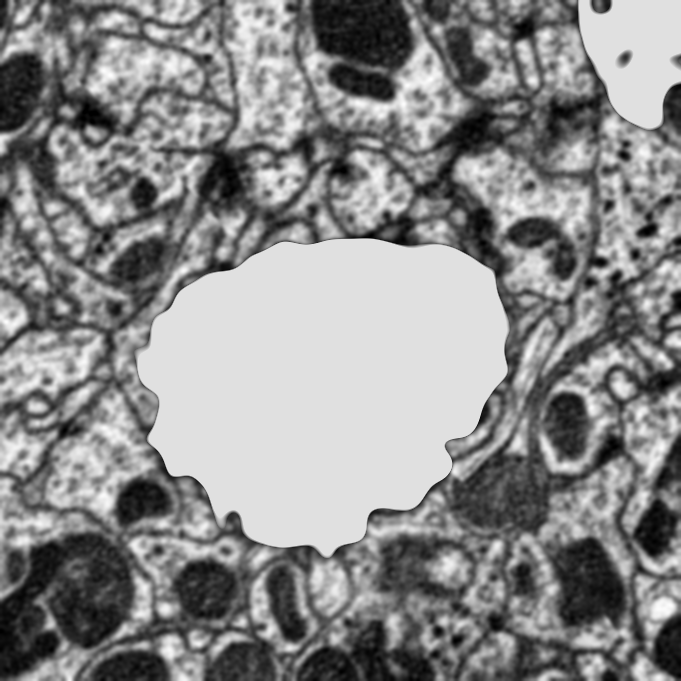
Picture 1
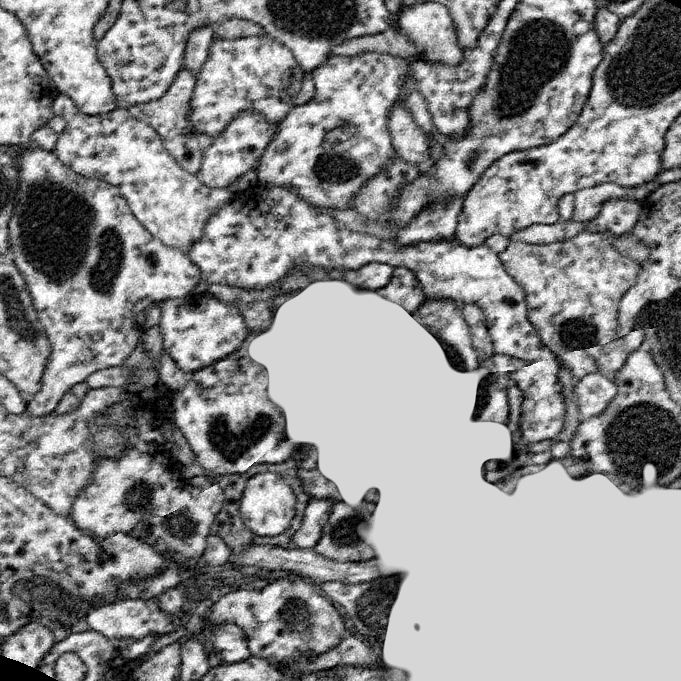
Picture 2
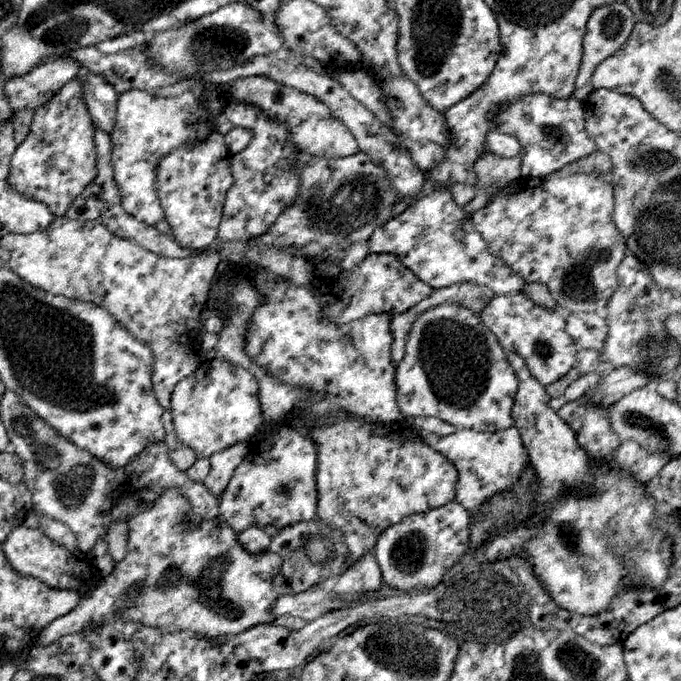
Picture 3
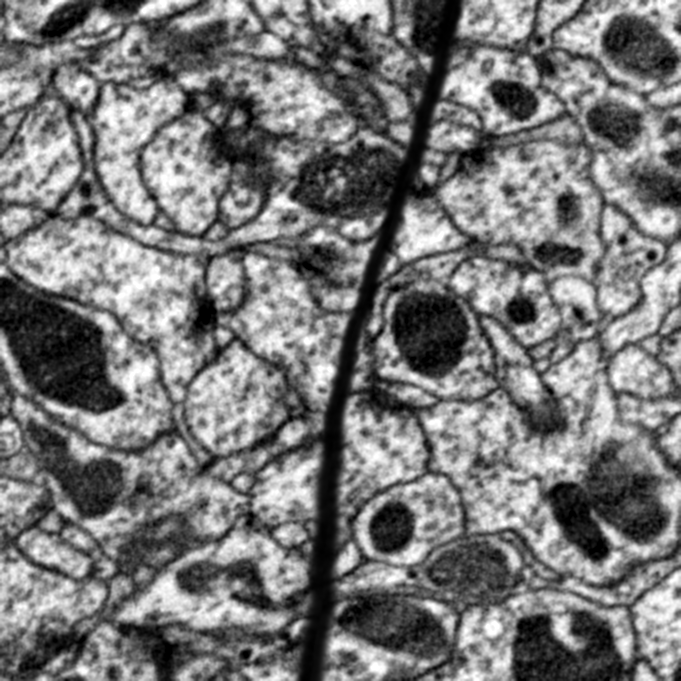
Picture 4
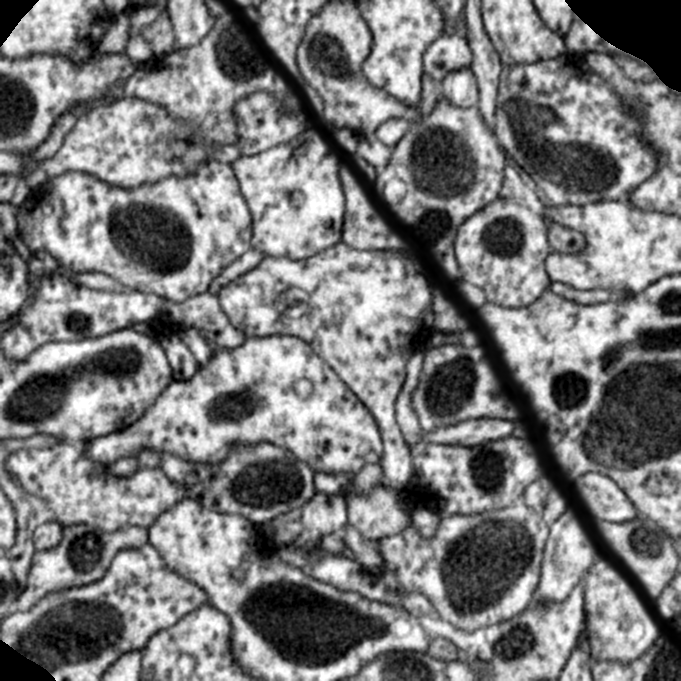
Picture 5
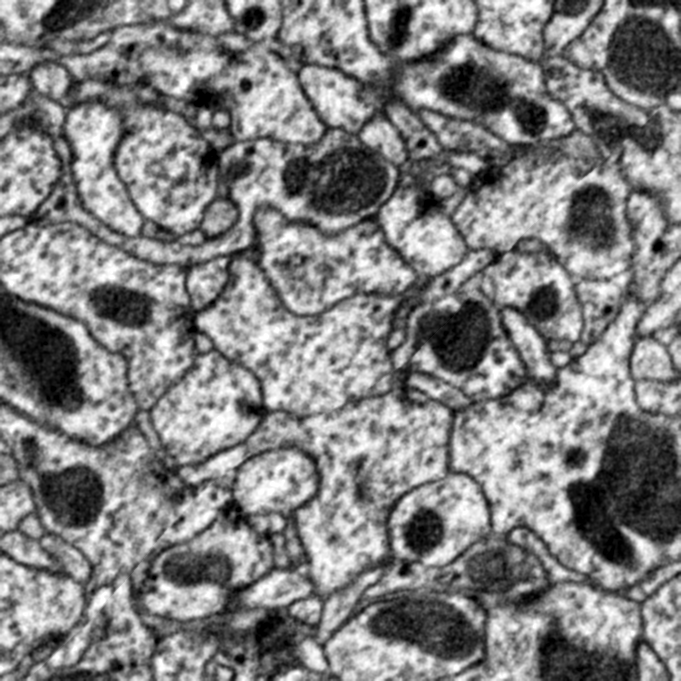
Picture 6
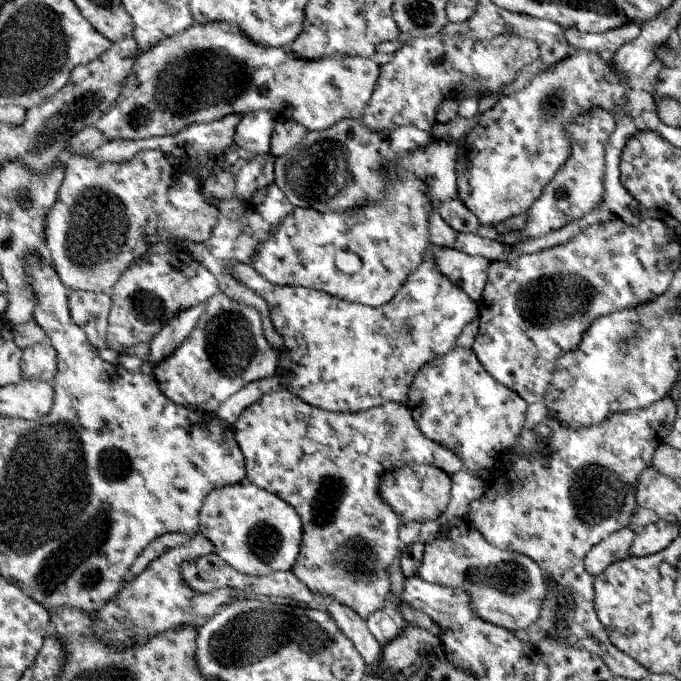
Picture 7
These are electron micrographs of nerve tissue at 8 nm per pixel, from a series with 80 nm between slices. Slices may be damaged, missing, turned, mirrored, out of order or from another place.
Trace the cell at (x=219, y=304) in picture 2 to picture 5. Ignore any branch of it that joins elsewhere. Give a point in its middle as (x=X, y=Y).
(x=307, y=164)

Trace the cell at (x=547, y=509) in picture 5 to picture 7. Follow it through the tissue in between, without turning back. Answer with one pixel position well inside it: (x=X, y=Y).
(x=89, y=311)

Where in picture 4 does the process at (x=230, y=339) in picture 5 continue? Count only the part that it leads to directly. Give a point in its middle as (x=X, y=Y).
(x=224, y=283)

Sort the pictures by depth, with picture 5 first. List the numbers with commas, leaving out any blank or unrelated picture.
5, 7, 6, 4, 3, 1, 2

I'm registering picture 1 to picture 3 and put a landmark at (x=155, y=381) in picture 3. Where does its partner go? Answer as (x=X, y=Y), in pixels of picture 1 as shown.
(x=362, y=127)

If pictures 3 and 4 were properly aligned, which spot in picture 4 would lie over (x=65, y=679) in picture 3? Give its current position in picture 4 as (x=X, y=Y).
(x=90, y=677)

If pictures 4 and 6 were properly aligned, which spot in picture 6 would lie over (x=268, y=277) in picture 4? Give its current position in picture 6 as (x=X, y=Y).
(x=251, y=282)

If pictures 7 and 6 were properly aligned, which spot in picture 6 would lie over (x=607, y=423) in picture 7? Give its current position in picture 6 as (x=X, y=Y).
(x=65, y=430)

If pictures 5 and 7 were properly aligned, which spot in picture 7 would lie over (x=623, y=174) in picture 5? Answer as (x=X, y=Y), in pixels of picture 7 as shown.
(x=206, y=657)

